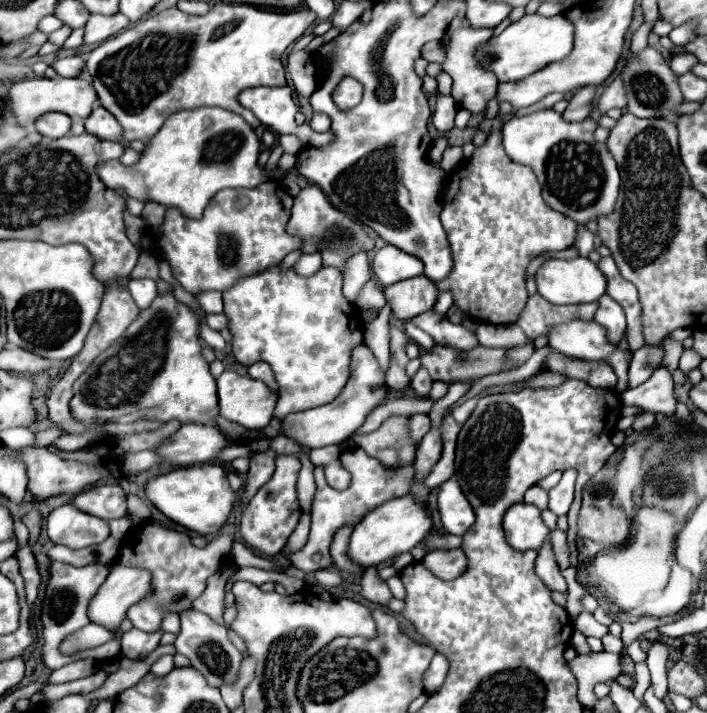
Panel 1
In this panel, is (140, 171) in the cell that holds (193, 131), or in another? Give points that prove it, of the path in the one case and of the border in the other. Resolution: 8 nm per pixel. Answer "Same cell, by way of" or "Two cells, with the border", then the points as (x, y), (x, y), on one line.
Same cell, by way of (195, 132)

